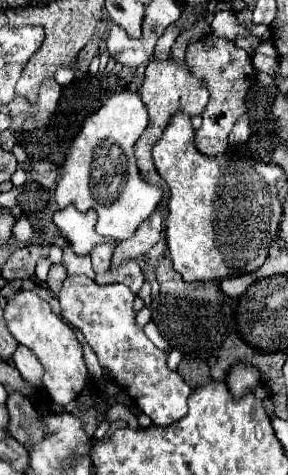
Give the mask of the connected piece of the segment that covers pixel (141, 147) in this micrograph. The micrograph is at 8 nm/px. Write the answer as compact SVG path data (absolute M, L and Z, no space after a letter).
M155 56L149 60L147 64L147 70L145 70L145 82L139 90L141 98L143 98L143 104L147 106L149 110L149 126L145 128L145 132L141 134L141 138L137 140L135 144L135 158L137 158L137 164L141 168L141 174L145 176L145 180L151 180L153 184L161 186L165 196L169 196L169 190L167 190L167 184L159 178L155 166L153 166L153 160L151 160L151 148L153 144L161 138L171 114L175 114L177 110L181 112L187 112L189 116L195 116L195 114L201 114L203 108L207 106L207 100L209 100L209 90L205 88L205 84L199 82L199 78L195 78L193 74L189 74L189 68L183 64L183 62L177 62L173 58L167 58L167 60L157 60Z

